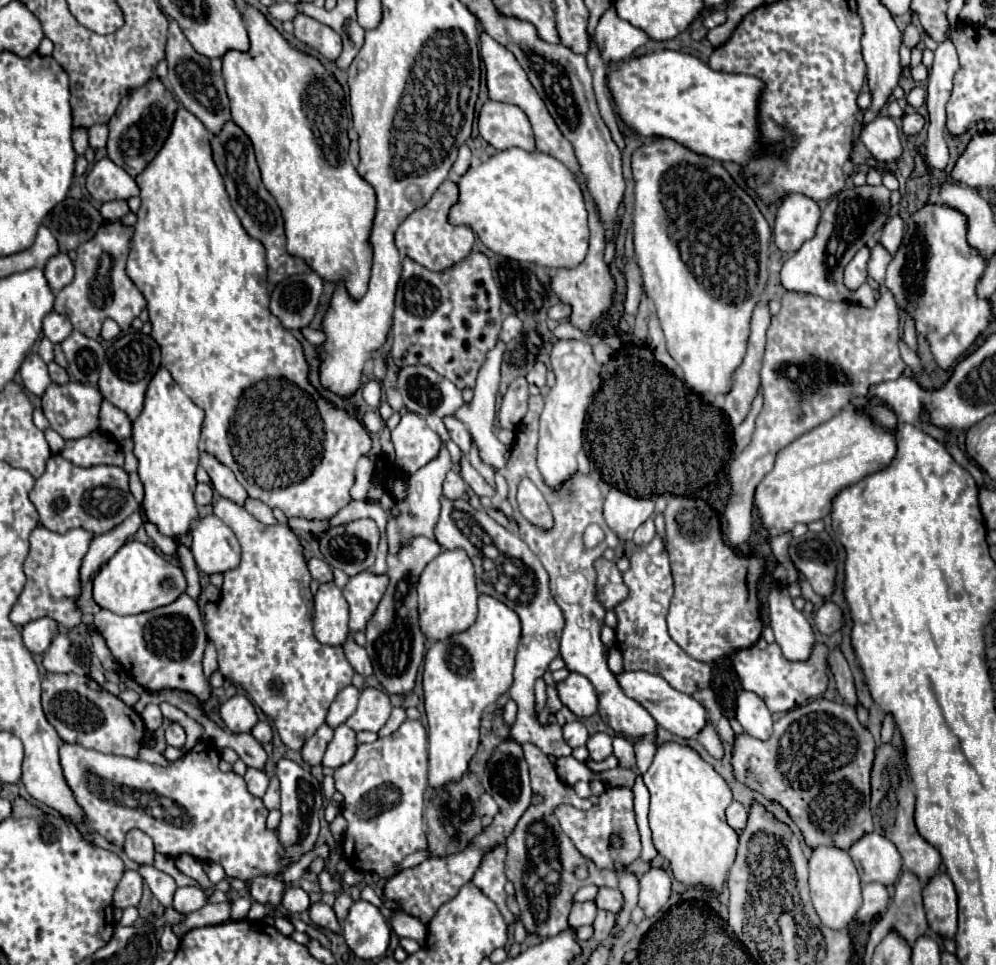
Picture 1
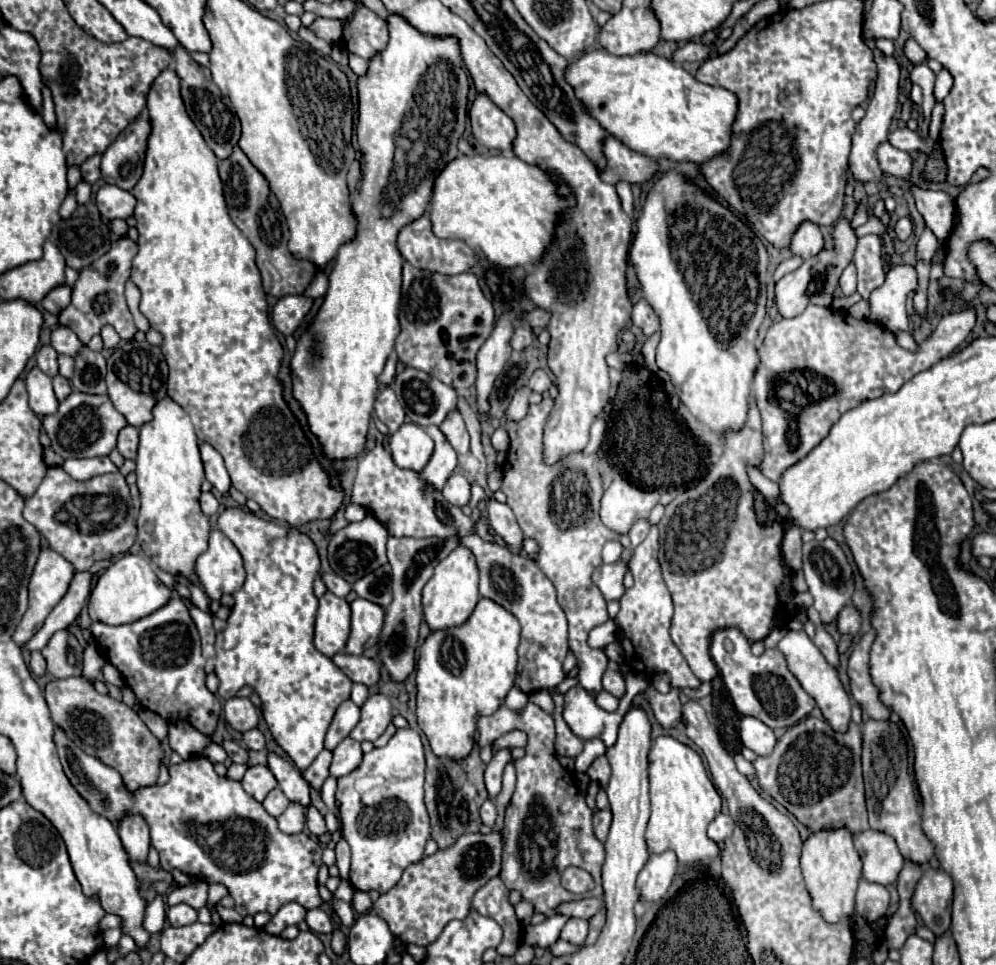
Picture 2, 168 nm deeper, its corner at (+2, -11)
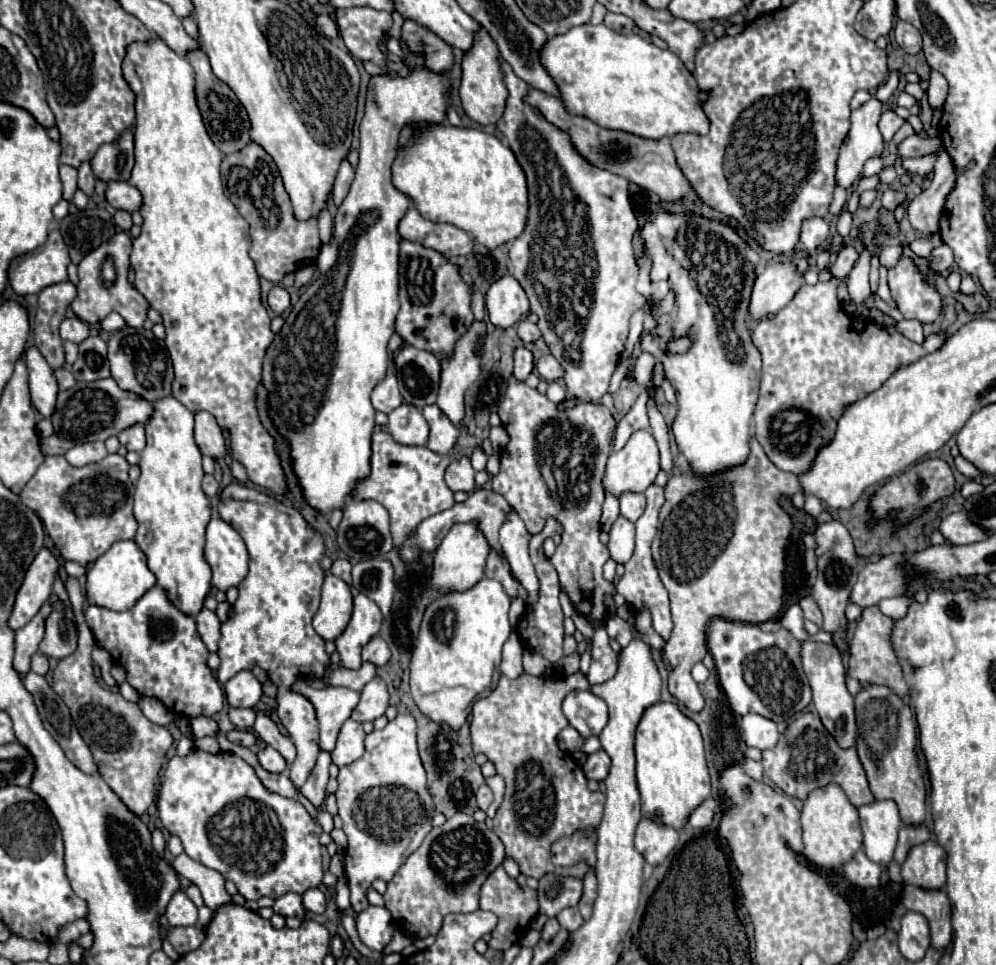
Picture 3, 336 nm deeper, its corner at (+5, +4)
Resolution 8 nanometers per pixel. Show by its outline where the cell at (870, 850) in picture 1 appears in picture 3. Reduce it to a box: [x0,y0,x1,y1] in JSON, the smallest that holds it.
[859,801,903,867]

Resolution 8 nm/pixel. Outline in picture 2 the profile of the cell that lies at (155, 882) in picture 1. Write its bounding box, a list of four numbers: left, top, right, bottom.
[168,882,208,910]

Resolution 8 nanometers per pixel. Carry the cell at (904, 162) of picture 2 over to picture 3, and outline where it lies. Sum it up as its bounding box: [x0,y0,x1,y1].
[897,135,941,157]

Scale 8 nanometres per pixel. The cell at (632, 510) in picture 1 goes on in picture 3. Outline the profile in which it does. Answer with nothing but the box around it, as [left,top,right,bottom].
[603,431,659,497]

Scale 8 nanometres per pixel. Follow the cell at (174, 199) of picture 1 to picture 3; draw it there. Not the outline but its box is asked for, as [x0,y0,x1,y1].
[123,39,289,495]

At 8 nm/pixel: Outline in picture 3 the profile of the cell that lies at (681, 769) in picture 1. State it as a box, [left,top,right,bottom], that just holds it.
[637,703,711,829]

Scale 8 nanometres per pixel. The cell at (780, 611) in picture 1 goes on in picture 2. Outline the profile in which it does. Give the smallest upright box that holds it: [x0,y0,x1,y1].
[778,632,850,732]

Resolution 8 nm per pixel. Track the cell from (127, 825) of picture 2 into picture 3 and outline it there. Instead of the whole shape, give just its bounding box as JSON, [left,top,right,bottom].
[51,577,173,817]

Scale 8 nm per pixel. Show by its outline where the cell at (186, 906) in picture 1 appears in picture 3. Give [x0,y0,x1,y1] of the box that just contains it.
[165,891,197,925]

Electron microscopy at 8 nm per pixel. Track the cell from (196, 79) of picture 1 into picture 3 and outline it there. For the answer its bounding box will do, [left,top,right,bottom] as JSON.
[185,49,249,155]

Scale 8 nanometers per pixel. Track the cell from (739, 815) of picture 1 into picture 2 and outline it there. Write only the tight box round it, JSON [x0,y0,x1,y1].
[708,814,734,844]

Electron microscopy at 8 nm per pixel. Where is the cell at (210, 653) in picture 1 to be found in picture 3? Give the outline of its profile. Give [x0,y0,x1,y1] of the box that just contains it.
[195,607,221,651]

